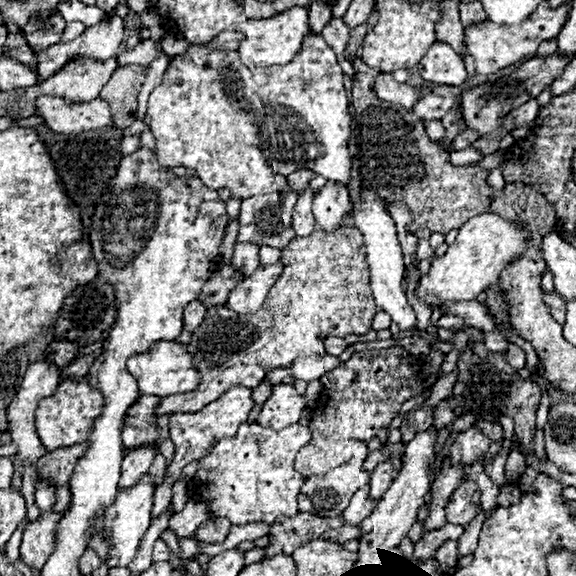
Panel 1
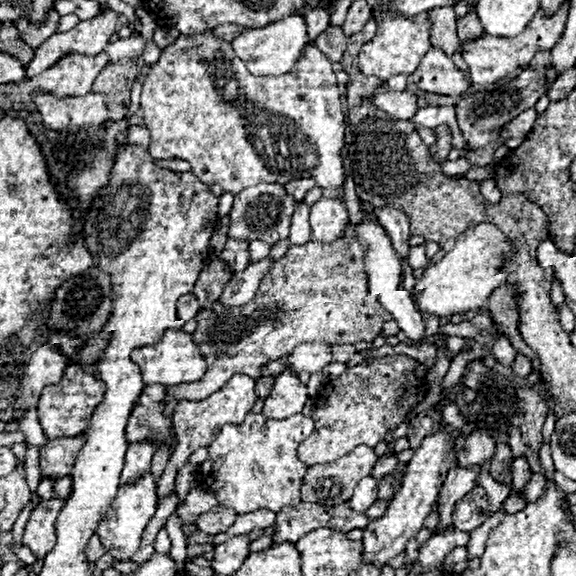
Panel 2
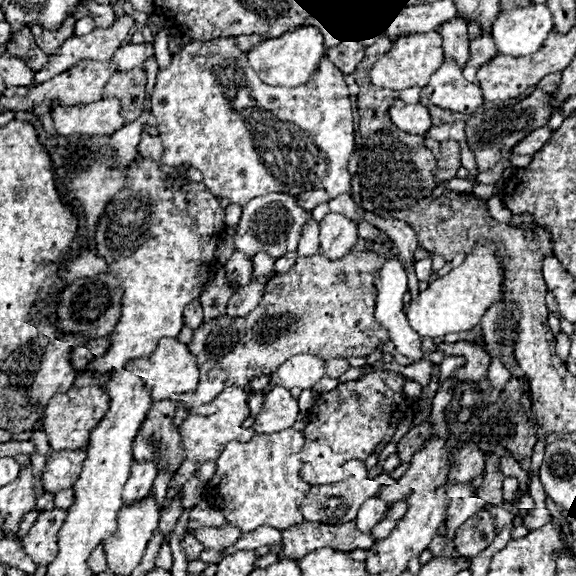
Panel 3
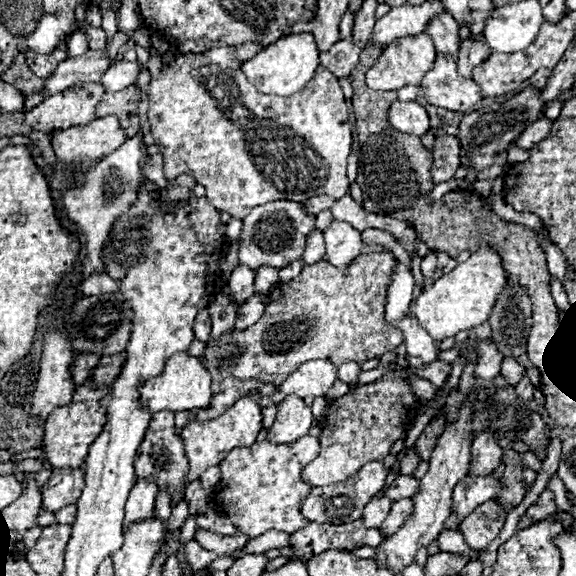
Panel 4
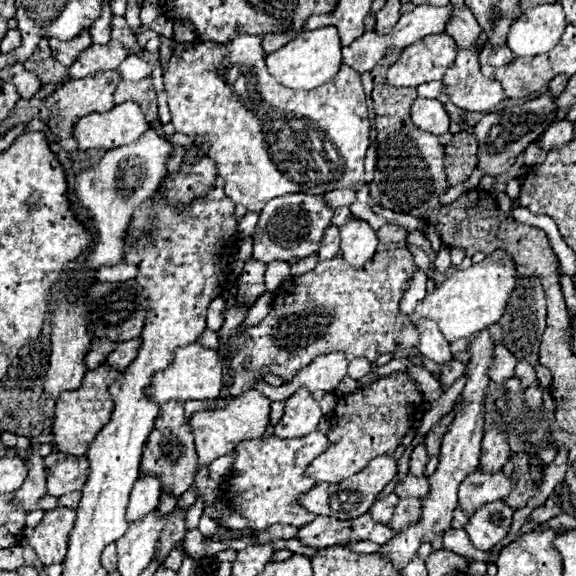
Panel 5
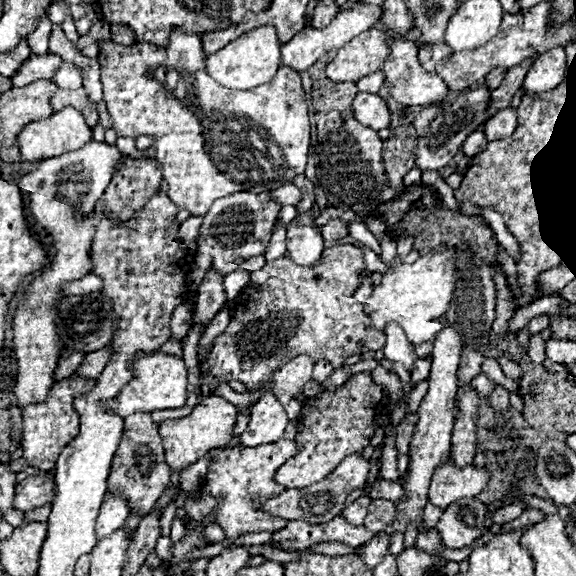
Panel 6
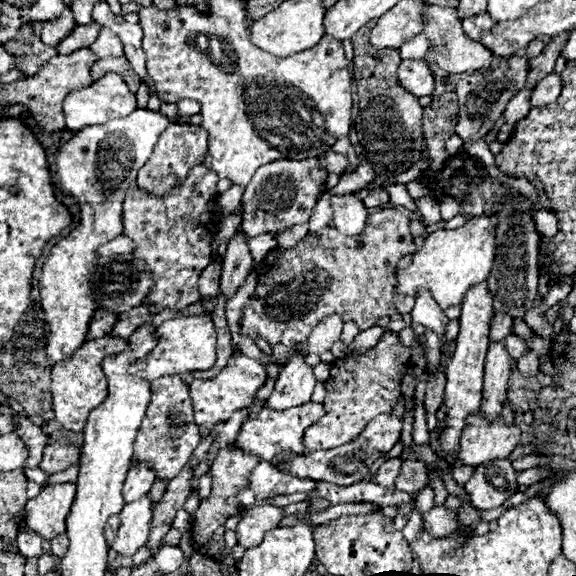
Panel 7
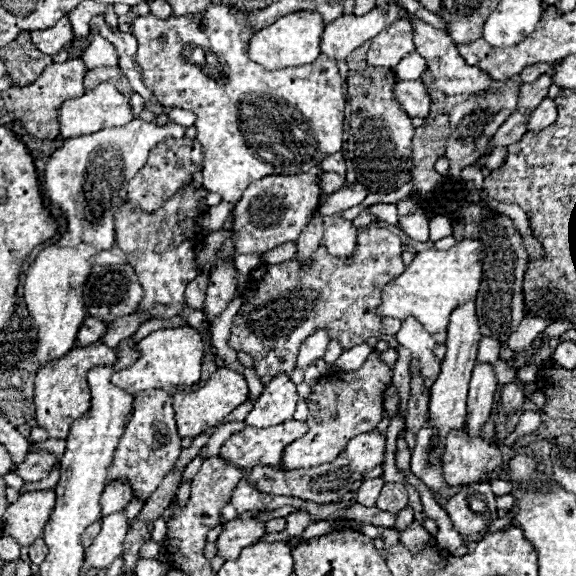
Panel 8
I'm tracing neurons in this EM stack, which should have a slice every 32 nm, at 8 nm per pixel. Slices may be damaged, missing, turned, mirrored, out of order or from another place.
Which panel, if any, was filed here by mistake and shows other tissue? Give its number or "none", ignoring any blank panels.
none

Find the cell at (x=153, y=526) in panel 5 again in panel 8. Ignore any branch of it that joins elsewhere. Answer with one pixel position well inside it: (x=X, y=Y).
(x=110, y=545)

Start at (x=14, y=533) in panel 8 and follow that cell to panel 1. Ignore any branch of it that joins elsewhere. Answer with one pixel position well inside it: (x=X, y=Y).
(x=39, y=542)

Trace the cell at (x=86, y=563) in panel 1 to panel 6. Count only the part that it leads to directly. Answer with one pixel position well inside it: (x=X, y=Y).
(x=82, y=573)

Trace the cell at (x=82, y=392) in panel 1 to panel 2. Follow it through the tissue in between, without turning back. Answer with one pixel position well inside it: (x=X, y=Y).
(x=65, y=409)

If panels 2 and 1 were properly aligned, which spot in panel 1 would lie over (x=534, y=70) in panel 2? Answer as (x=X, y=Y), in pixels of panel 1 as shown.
(x=537, y=60)

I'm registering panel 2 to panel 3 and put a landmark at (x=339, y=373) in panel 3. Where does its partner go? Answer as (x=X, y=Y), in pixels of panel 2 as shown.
(x=346, y=358)

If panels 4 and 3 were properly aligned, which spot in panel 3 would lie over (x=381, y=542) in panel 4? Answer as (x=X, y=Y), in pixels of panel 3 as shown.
(x=375, y=544)

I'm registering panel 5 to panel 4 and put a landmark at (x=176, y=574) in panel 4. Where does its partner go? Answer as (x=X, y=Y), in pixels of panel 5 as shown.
(x=179, y=564)

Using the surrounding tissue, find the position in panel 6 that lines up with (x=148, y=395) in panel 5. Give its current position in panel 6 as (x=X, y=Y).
(x=114, y=407)

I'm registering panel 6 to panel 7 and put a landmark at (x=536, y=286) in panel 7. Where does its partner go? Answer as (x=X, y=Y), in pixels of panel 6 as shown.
(x=493, y=319)

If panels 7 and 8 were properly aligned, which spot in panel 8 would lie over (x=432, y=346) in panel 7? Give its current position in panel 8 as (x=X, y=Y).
(x=417, y=368)

